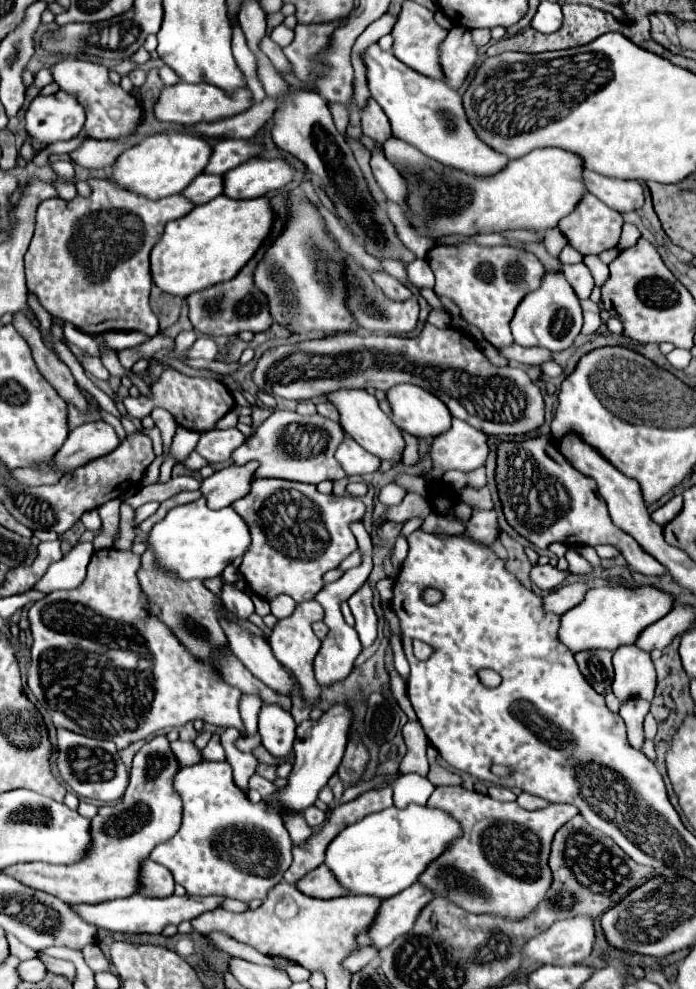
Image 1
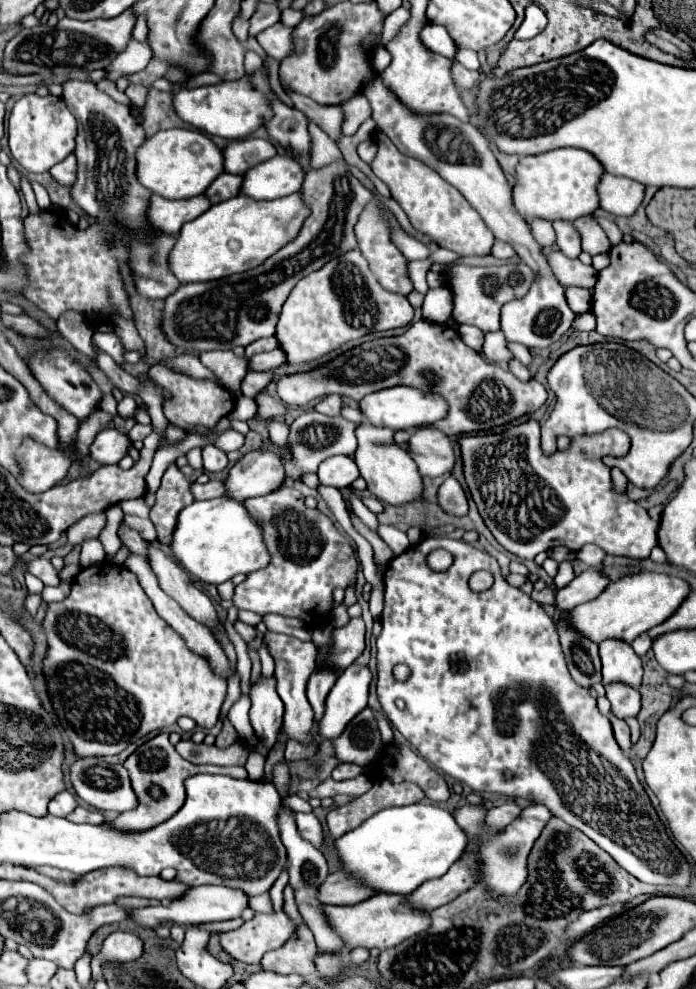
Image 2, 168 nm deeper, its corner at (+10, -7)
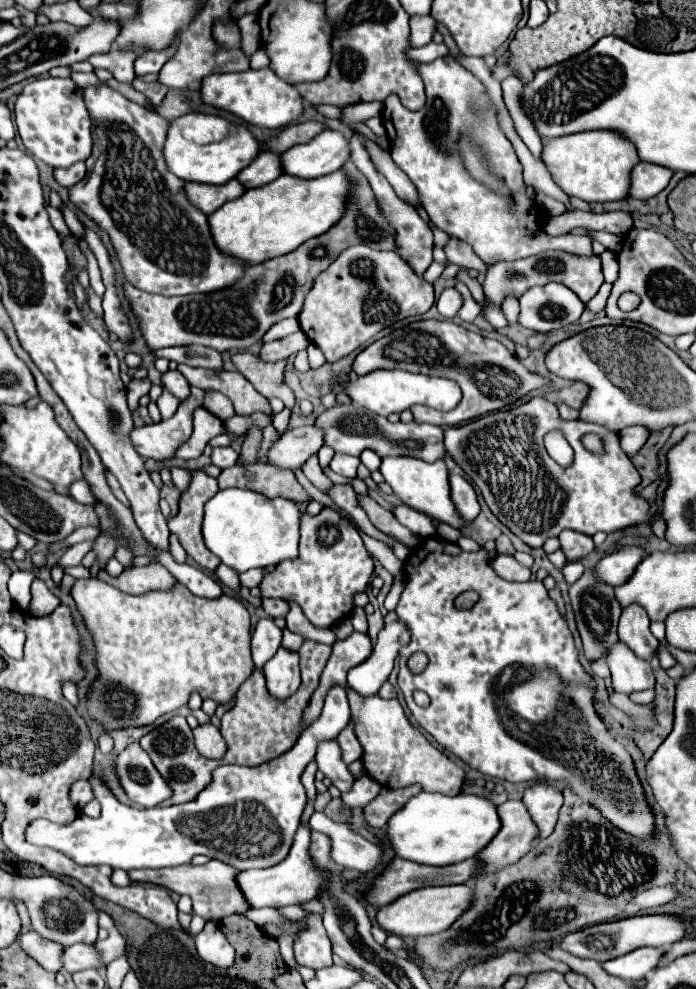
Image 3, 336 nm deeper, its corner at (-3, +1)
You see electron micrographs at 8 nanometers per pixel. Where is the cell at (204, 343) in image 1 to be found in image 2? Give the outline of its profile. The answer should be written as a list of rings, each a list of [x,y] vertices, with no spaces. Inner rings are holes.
[[[210,350],[200,352],[200,360],[206,368],[210,368],[226,388],[240,390],[240,380],[246,374],[246,364],[242,356],[236,356],[232,350]]]

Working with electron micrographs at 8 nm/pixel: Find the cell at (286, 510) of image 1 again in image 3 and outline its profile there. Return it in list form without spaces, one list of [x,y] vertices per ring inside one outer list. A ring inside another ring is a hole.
[[[323,508],[317,516],[303,514],[299,556],[281,562],[263,578],[259,588],[263,598],[289,598],[297,602],[313,626],[331,628],[351,614],[355,594],[367,590],[373,572],[373,558],[357,528],[335,510]]]

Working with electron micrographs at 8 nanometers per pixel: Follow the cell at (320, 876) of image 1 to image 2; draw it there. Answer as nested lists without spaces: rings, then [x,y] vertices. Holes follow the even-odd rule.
[[[344,872],[328,874],[326,880],[318,886],[318,900],[322,904],[334,904],[334,906],[350,906],[356,902],[362,902],[370,898],[370,888],[362,888],[360,884],[354,884],[346,878]]]

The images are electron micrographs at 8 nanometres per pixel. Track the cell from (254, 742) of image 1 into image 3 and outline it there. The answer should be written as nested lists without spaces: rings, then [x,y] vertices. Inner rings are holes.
[[[261,618],[251,636],[251,652],[255,666],[263,668],[263,664],[275,656],[279,646],[281,646],[281,630],[275,626],[271,618]]]

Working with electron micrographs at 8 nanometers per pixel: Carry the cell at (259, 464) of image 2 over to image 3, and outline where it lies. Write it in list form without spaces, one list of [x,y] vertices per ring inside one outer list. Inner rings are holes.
[[[315,424],[287,430],[269,450],[269,464],[287,470],[301,468],[301,464],[323,446],[323,436],[325,432]]]

